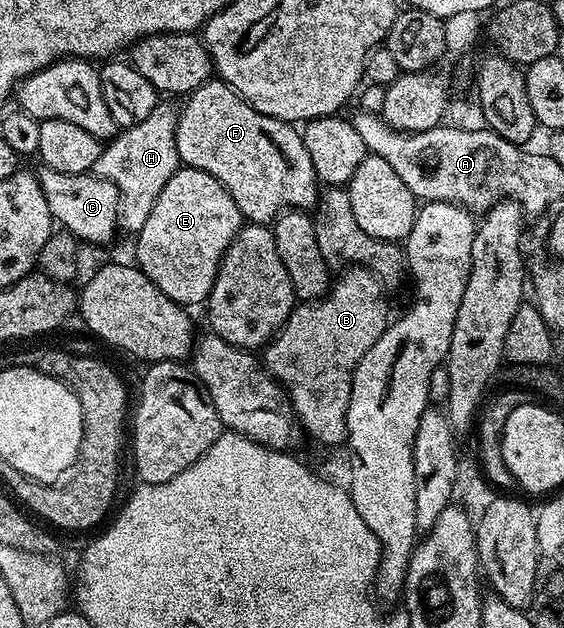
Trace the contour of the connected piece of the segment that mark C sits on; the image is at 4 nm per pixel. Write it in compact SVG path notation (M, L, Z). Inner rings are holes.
M45 167L39 169L38 177L42 194L46 194L46 206L50 206L53 221L63 231L71 232L85 245L108 244L115 238L120 223L120 191L114 182L87 172L61 174L59 170Z

